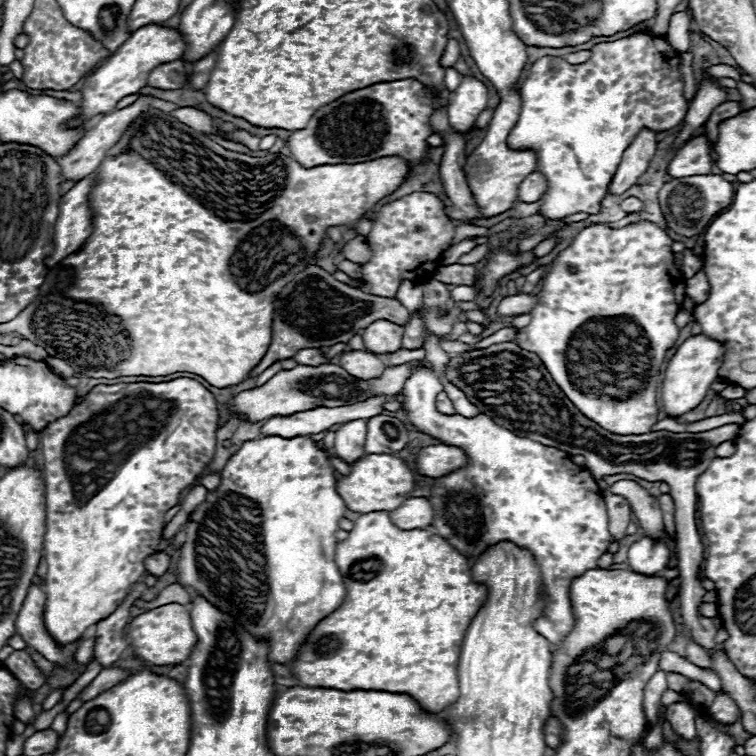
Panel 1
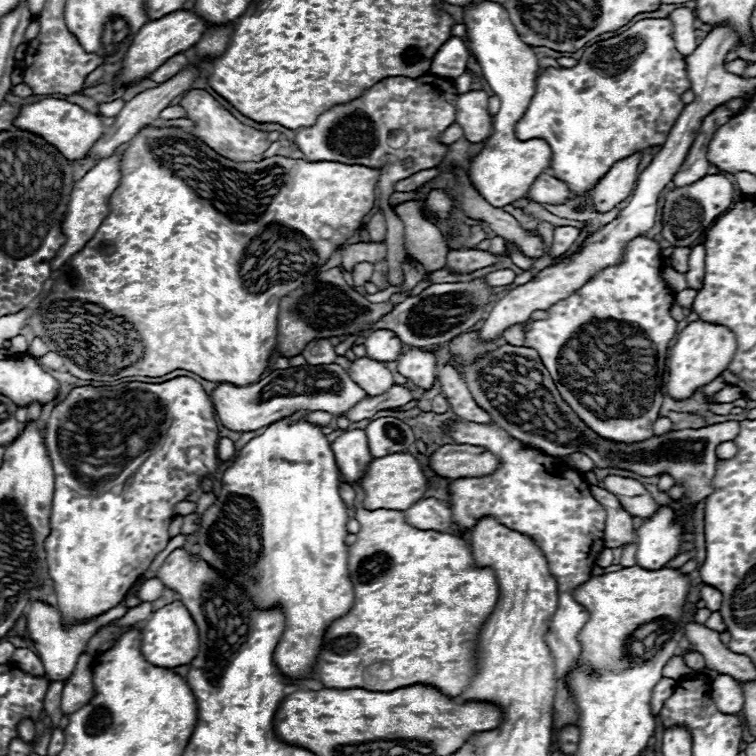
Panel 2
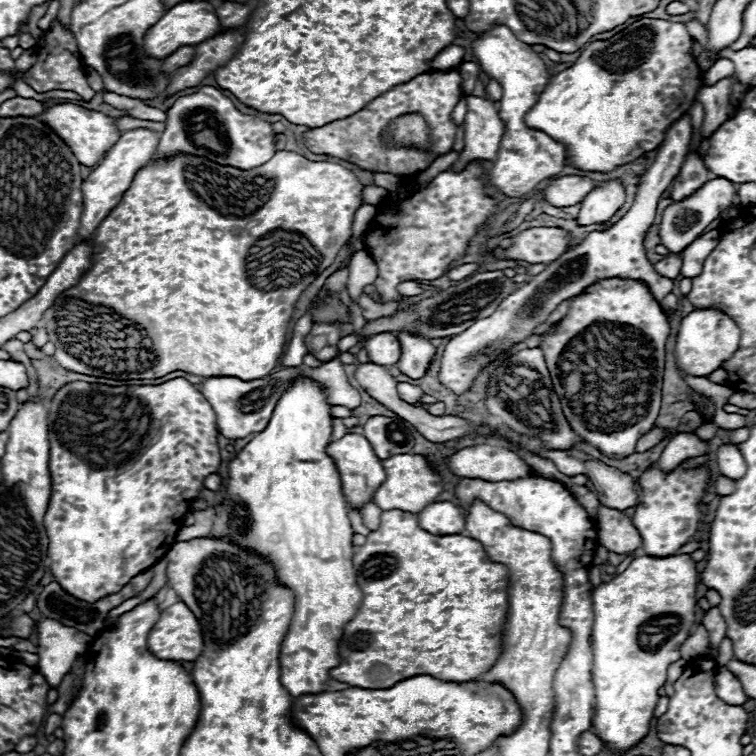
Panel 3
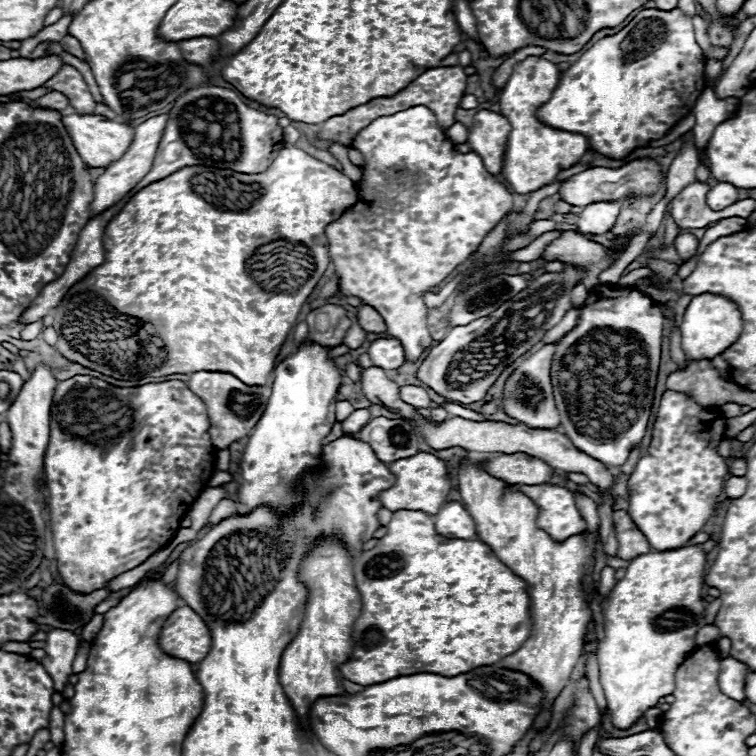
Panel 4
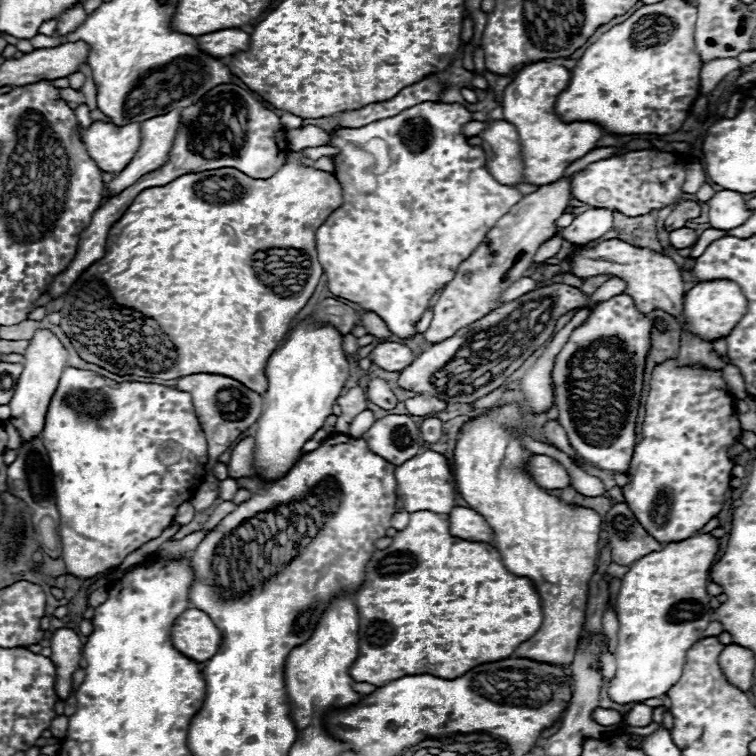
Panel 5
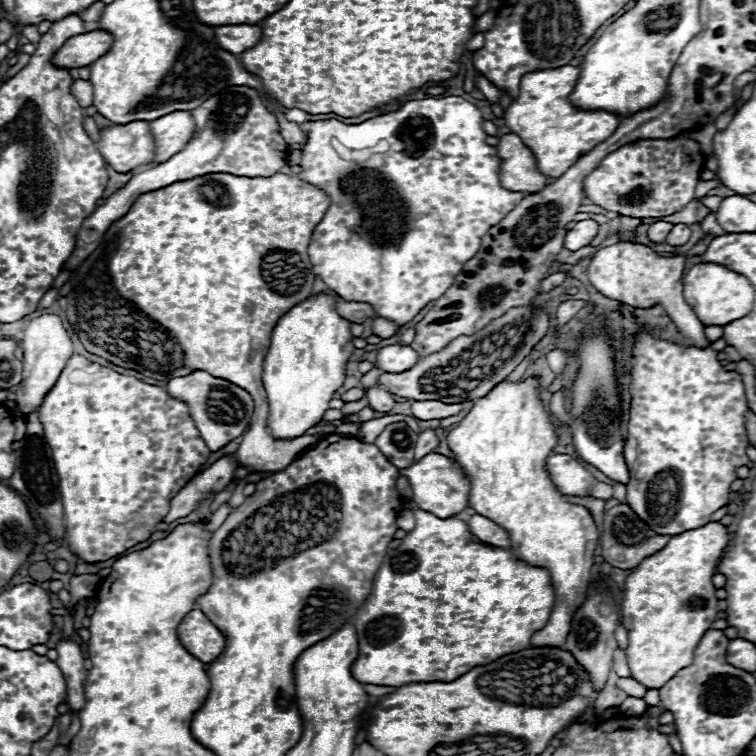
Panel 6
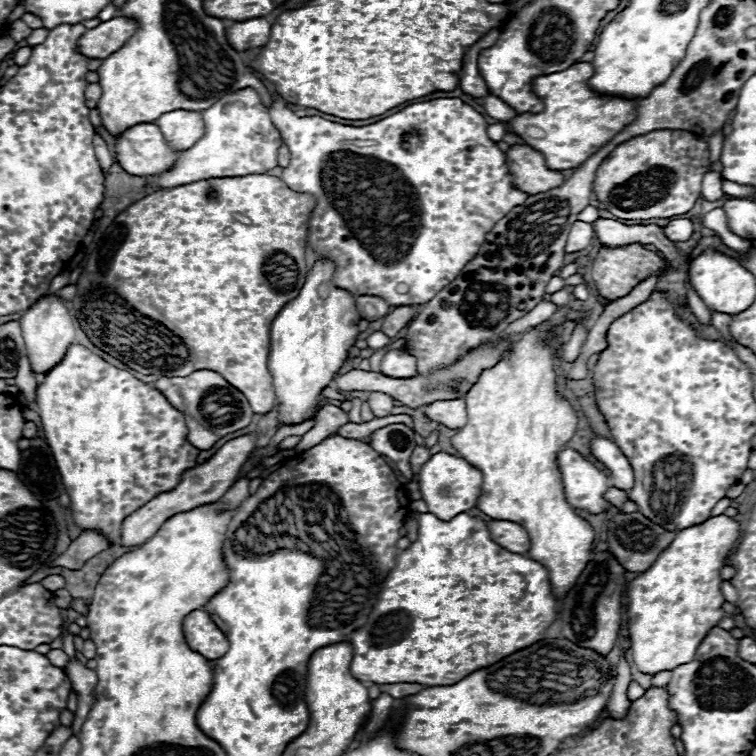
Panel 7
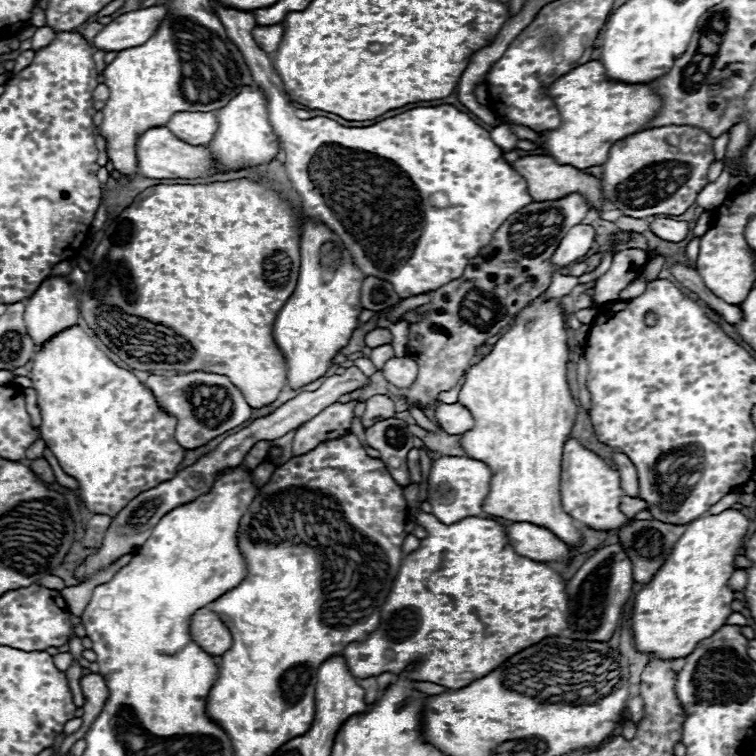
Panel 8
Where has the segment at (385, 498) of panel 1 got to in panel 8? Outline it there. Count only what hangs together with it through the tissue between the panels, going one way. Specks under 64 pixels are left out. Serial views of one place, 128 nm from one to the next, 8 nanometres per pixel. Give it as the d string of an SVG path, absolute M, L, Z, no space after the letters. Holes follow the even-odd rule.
M440 456L432 462L428 478L428 498L432 504L432 514L444 524L456 524L468 516L478 516L488 496L490 480L492 470L480 460L472 460L468 456Z

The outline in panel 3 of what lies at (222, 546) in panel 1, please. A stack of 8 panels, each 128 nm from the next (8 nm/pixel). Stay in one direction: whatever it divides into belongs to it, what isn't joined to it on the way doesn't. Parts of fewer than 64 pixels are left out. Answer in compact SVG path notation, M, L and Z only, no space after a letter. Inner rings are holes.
M300 376L296 378L294 382L290 382L290 386L284 390L284 394L280 396L280 400L276 402L276 408L270 416L270 422L268 426L258 432L244 448L242 452L230 462L228 466L228 482L226 482L226 496L224 496L224 502L218 510L218 518L214 522L214 528L210 532L210 536L224 536L228 534L230 538L238 540L242 546L246 548L254 548L258 554L264 554L268 556L268 560L274 562L276 566L276 576L282 584L286 584L290 590L294 590L296 594L296 610L294 610L294 618L292 618L292 624L290 624L290 630L282 642L282 648L280 648L280 682L284 684L284 688L290 692L292 698L296 696L302 696L304 692L326 692L328 690L328 680L330 680L330 670L340 664L340 656L338 656L338 642L340 642L340 636L344 632L344 624L348 624L348 620L352 620L352 616L356 616L358 608L360 608L360 588L356 584L356 570L352 566L352 554L354 554L354 544L352 544L352 526L350 526L350 520L348 520L348 508L346 508L346 500L344 500L344 494L342 494L342 486L340 486L340 474L336 470L336 464L334 460L326 454L326 446L330 444L330 436L332 436L332 414L330 414L330 404L326 400L326 390L324 386L320 386L316 380L312 378L306 378L306 376Z

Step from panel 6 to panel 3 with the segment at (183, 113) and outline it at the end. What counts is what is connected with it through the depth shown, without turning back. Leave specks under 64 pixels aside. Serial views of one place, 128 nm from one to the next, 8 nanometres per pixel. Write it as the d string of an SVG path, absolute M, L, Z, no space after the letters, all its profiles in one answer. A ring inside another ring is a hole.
M136 128L128 130L120 136L120 140L114 144L114 148L104 156L104 160L98 164L98 168L82 182L82 194L84 194L84 210L80 218L80 240L90 238L92 232L98 228L98 224L110 214L110 210L122 200L124 192L130 188L136 172L148 164L152 154L156 152L156 146L160 142L160 132L150 128Z

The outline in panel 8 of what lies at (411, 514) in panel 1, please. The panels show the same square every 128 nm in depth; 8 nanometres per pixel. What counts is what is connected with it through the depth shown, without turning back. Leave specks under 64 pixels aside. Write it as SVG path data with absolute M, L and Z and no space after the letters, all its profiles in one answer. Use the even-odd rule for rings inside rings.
M516 522L508 526L508 538L514 550L520 556L526 556L536 562L568 562L572 558L572 550L550 530L528 524Z

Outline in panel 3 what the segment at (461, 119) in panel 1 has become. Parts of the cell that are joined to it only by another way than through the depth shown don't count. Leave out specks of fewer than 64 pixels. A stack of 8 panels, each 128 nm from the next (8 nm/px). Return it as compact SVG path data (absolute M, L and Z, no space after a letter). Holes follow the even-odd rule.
M468 96L468 114L464 118L464 150L460 160L449 169L460 172L472 160L496 160L502 136L504 122L500 120L494 104L478 96Z

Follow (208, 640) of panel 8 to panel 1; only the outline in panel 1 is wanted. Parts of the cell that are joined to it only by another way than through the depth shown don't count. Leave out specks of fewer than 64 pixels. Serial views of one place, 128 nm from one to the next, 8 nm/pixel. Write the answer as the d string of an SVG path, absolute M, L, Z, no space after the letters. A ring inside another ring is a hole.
M166 604L158 606L154 610L148 610L140 616L136 616L128 626L126 634L132 638L130 646L134 654L140 660L146 660L154 666L166 666L166 664L182 664L192 654L192 648L196 646L196 634L190 622L190 612L182 604Z

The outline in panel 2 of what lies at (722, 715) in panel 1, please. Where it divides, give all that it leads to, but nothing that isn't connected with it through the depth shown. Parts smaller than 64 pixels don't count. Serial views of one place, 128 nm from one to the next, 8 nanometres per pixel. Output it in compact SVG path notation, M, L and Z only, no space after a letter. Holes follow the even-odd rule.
M718 674L712 682L712 698L718 710L724 714L736 714L744 706L744 692L740 688L740 682L724 674Z

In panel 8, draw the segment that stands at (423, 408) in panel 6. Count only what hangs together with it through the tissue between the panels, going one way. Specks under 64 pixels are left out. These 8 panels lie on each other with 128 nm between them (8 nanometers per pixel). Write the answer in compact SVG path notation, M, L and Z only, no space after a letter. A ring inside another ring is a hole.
M438 404L434 410L438 426L448 434L464 434L474 428L474 416L462 404Z

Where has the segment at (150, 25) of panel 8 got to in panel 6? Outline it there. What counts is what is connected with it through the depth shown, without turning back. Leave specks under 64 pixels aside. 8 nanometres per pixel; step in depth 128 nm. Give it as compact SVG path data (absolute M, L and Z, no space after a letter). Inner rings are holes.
M84 32L78 36L72 36L54 56L54 64L66 66L66 68L80 68L92 64L92 60L98 60L108 52L112 46L112 34L110 32Z

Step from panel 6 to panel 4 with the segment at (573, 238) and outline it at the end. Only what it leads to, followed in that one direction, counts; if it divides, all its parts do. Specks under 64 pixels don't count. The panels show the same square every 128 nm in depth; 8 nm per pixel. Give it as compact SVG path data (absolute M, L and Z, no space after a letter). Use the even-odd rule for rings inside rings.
M594 202L584 206L584 210L579 214L576 232L580 234L604 234L608 232L616 216L620 212L620 202ZM560 230L544 232L542 236L538 236L536 240L532 240L526 248L516 250L516 252L512 252L510 256L512 256L516 262L530 262L530 260L538 260L538 258L542 256L544 248L546 248L552 240L556 240L556 236L562 236L562 232L560 232Z

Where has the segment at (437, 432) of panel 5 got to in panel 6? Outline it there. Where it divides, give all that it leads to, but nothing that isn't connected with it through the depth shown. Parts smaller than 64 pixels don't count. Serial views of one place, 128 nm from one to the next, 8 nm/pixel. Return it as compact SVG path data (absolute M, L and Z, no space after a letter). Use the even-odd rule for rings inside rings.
M426 430L426 432L422 432L422 434L418 436L416 448L414 448L414 460L420 460L420 458L424 458L426 454L436 452L436 446L438 446L436 432L434 432L434 430Z

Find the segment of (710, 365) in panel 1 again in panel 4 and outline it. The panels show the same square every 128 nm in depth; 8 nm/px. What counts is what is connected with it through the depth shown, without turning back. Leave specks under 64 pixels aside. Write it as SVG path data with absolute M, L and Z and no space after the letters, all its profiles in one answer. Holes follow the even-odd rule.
M708 292L692 296L684 312L684 320L680 324L682 350L688 358L714 358L716 354L724 352L730 344L734 344L740 332L742 332L742 314L738 304L734 304L726 296L716 296Z

